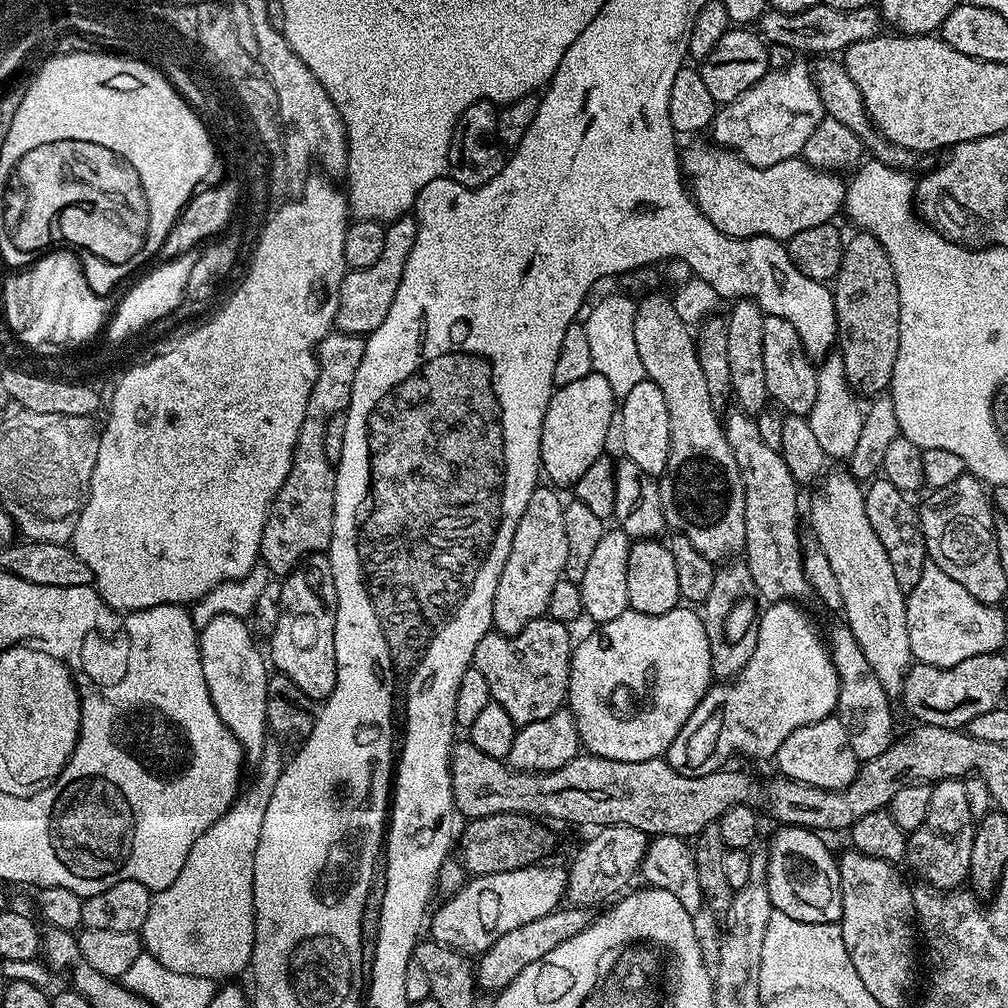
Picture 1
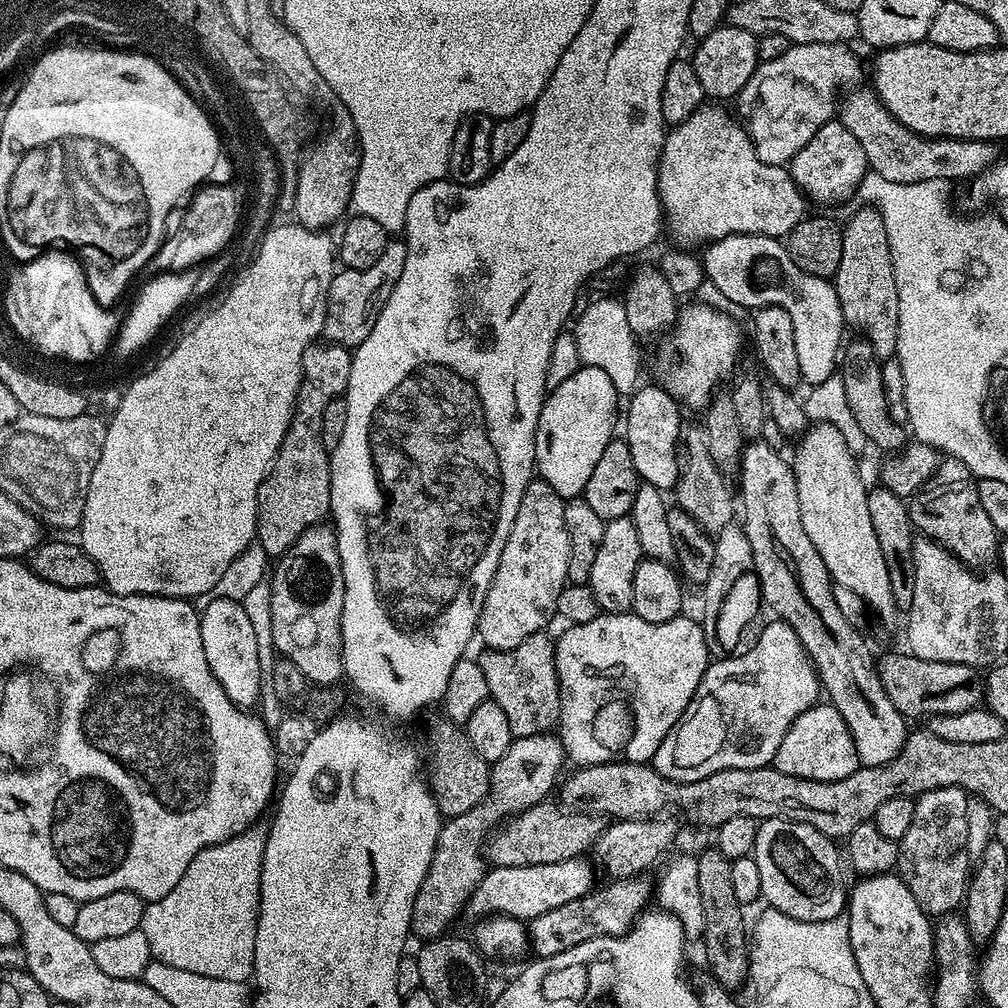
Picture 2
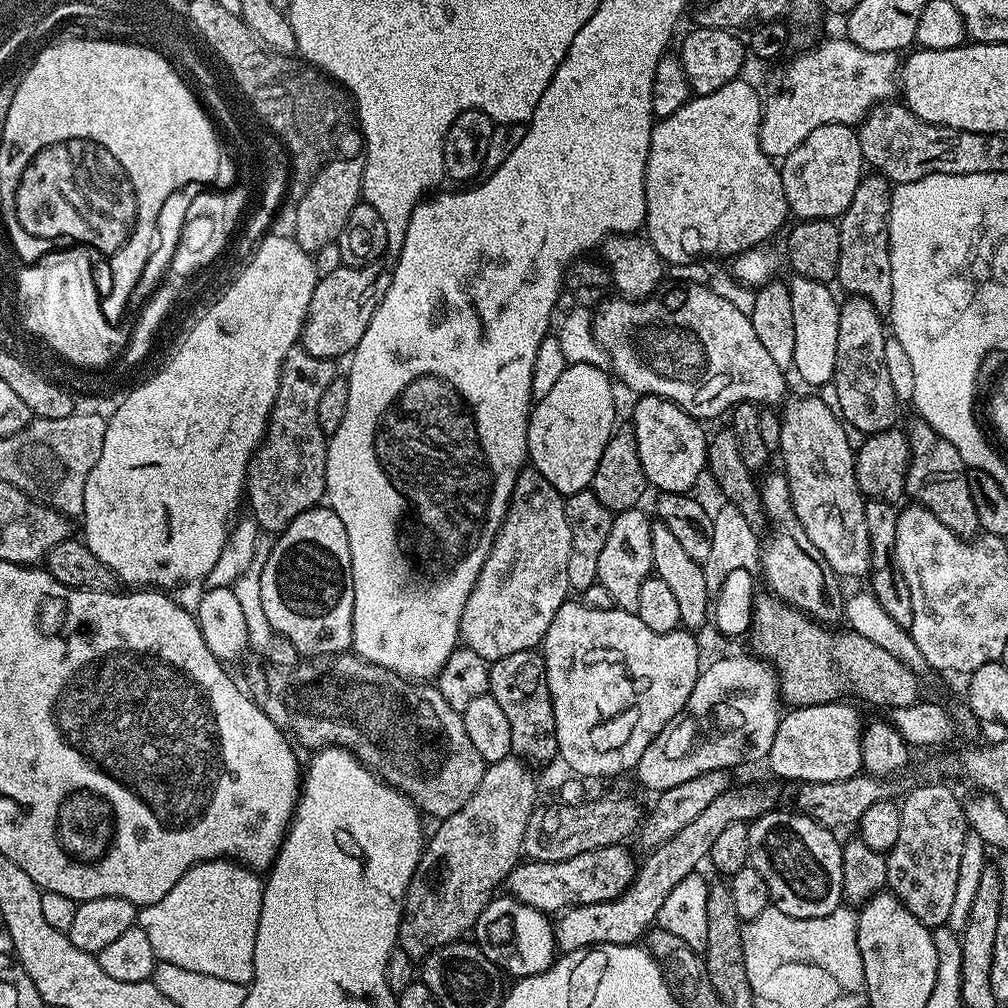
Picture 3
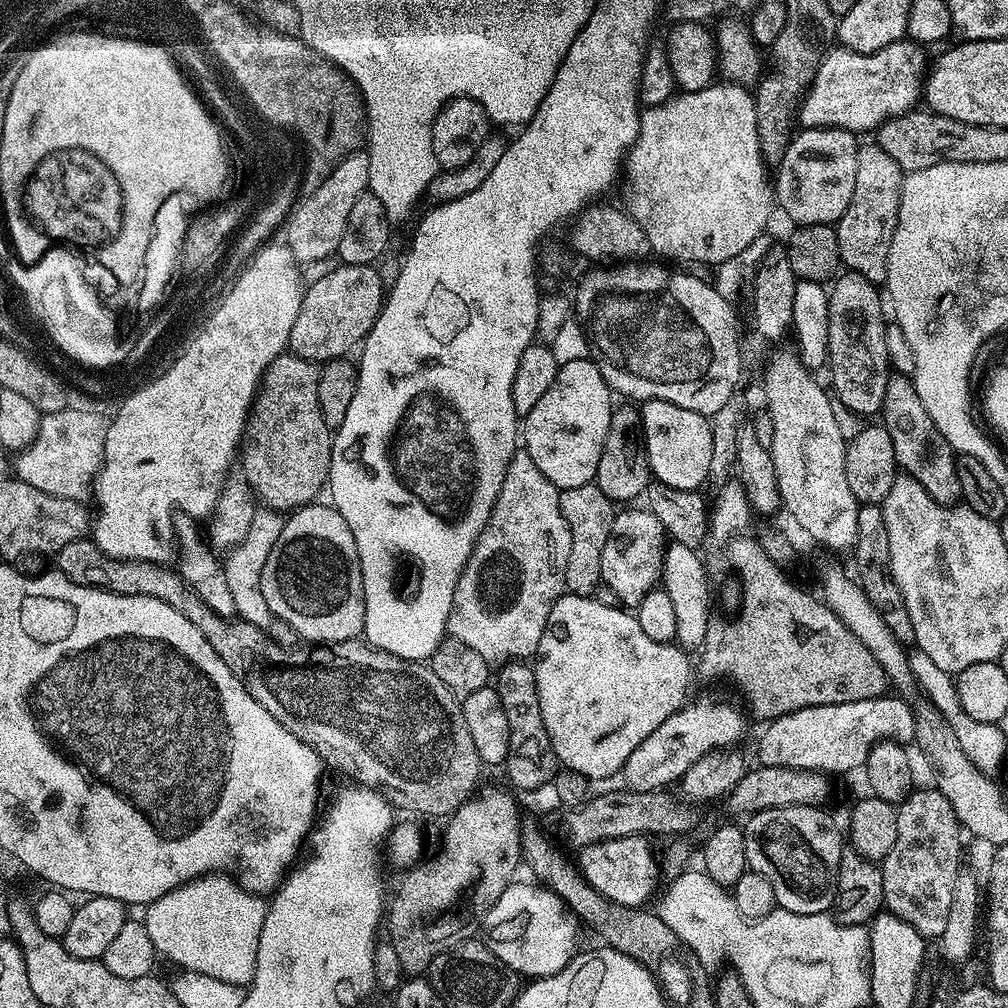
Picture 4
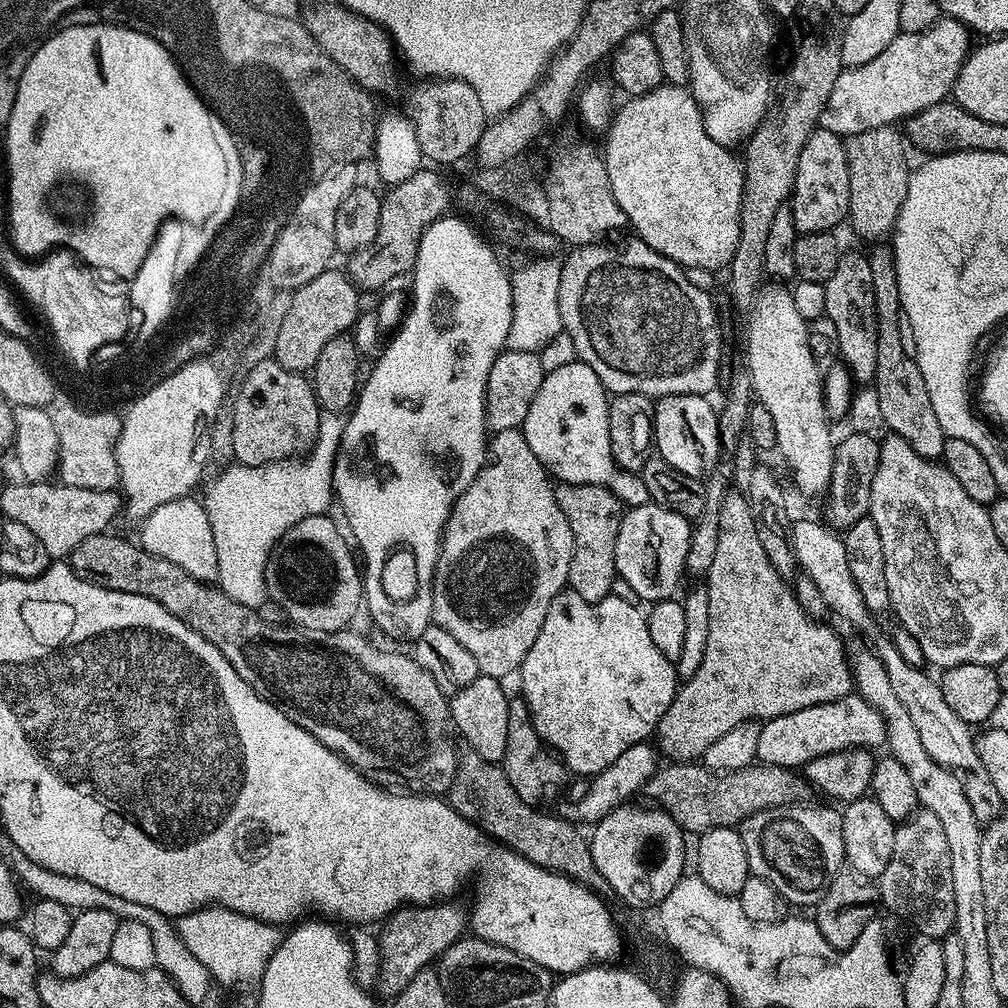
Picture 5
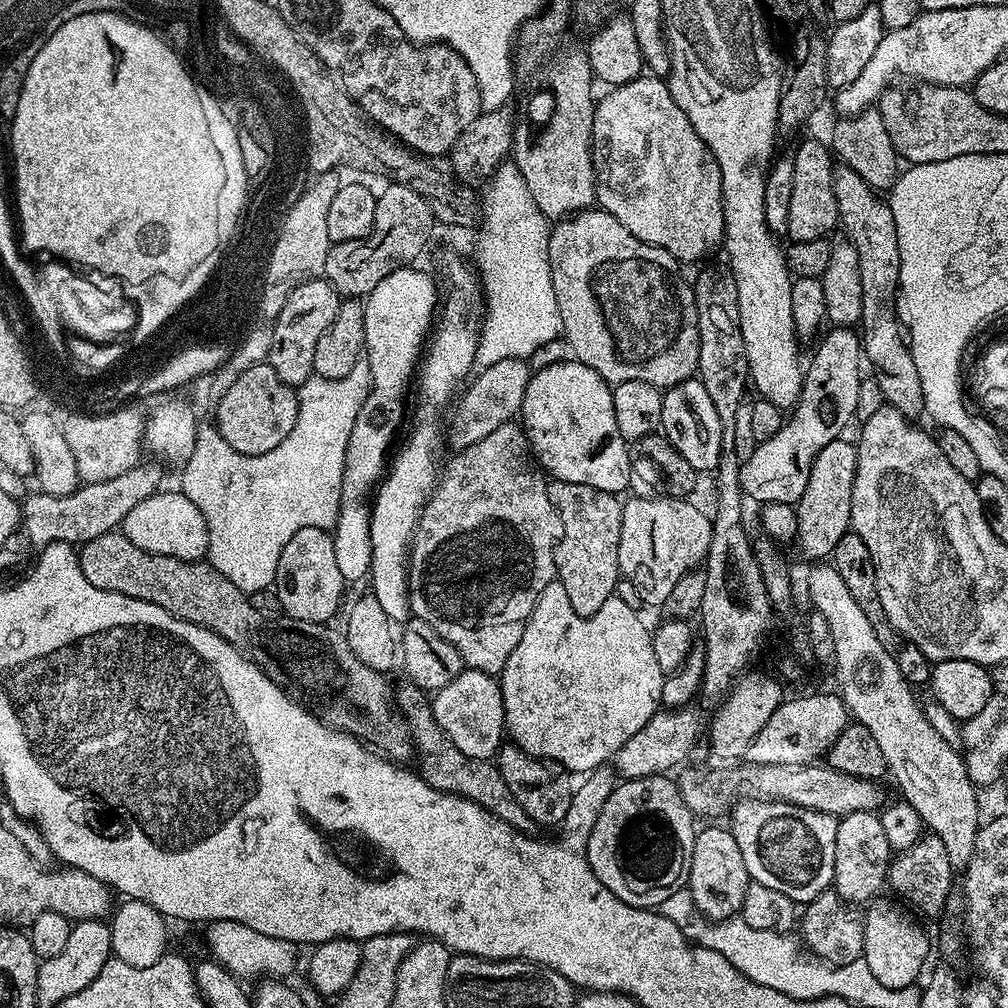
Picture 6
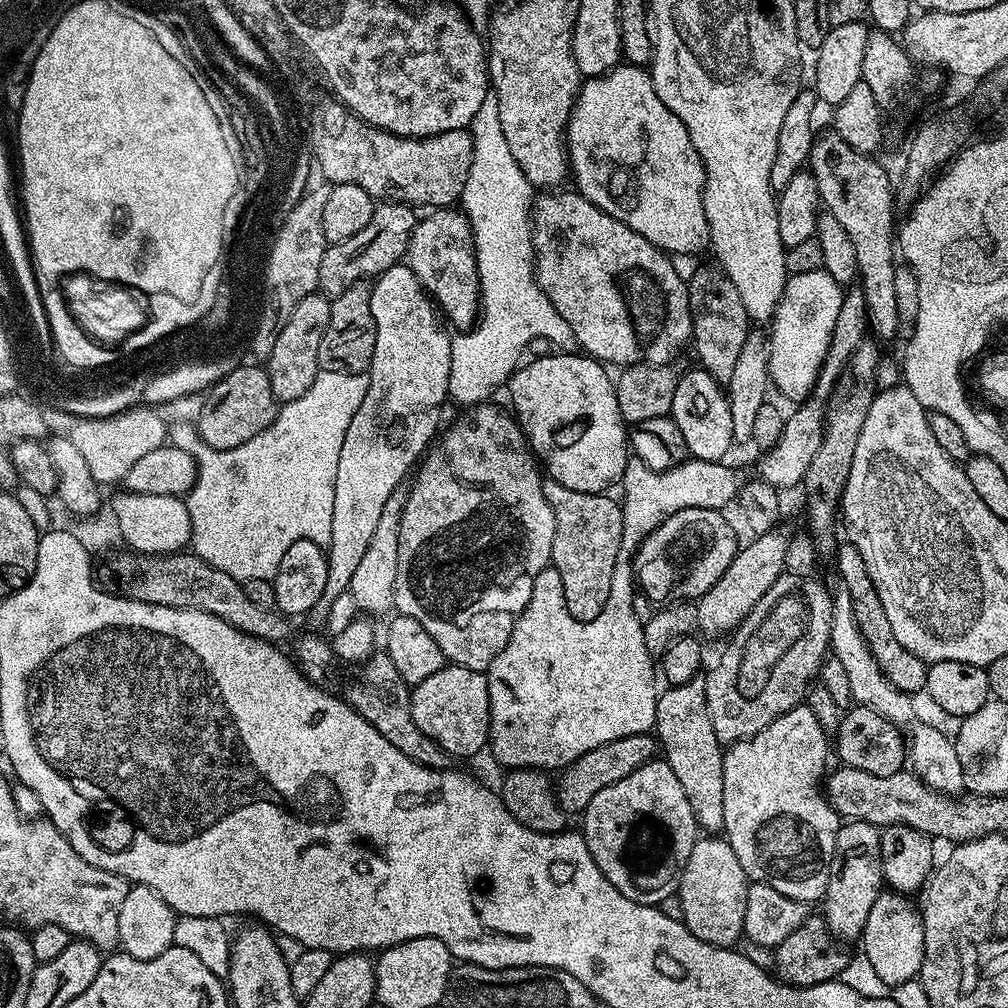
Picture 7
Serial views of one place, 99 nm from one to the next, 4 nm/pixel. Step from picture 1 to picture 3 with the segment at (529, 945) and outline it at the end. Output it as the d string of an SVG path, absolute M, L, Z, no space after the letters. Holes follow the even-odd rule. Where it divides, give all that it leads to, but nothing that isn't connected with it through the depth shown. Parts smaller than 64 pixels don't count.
M744 784L741 788L729 786L725 792L718 794L718 798L714 798L714 802L710 802L710 806L706 806L706 810L702 810L702 814L698 814L698 818L694 818L694 822L682 826L682 830L678 830L674 838L670 838L665 844L659 844L647 853L648 857L639 865L632 885L623 894L615 896L613 900L603 900L601 904L578 904L559 913L554 924L557 949L565 953L576 952L580 948L595 948L598 944L636 944L639 936L641 935L641 939L649 931L650 926L657 923L662 902L666 902L670 890L676 889L682 878L693 875L697 871L696 863L707 857L710 846L714 846L714 841L720 837L722 830L726 830L730 822L748 824L776 807L775 790L767 788L764 784Z

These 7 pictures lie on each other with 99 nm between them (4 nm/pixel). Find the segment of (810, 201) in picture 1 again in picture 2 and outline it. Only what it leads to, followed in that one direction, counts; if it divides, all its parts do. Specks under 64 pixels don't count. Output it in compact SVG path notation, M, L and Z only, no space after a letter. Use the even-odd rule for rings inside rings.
M702 106L665 135L660 164L656 167L662 220L667 235L668 232L672 235L672 244L704 246L727 236L787 237L788 232L794 230L794 226L798 226L798 222L806 215L806 197L793 182L791 171L779 164L762 162L754 150L747 127L724 109L727 107L708 107Z

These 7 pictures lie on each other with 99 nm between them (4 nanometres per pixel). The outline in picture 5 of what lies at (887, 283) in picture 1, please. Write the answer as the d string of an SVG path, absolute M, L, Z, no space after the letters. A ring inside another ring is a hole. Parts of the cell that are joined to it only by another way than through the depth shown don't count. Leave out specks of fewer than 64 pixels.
M889 126L886 128L867 128L862 130L862 134L854 134L853 136L847 137L844 140L844 149L846 150L846 162L848 163L848 169L850 170L850 206L848 207L848 214L846 217L847 223L850 225L852 223L852 228L861 236L864 240L876 240L872 242L880 242L880 240L889 235L895 229L896 219L898 214L902 210L902 202L906 202L906 190L908 189L908 177L910 175L910 167L908 168L908 156L904 153L904 144L906 145L906 140L903 135L899 132L896 133L897 129L895 127Z

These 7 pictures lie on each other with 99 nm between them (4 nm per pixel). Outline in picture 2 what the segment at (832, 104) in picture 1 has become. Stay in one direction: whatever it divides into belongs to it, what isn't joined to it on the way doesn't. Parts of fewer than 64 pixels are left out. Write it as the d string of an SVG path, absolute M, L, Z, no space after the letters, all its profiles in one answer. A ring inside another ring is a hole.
M857 86L843 97L838 108L838 119L848 127L850 134L854 134L854 138L858 138L863 152L866 153L869 169L882 174L882 178L890 182L913 184L927 180L967 181L989 168L998 156L997 145L991 140L920 136L914 130L902 126L898 118L891 116L879 96L868 86Z

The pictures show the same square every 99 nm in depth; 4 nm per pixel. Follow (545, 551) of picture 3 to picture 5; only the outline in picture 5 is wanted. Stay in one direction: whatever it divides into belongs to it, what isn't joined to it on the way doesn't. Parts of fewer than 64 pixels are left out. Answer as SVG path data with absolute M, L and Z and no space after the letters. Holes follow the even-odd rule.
M514 428L495 433L490 440L490 459L476 476L476 481L452 507L452 513L444 524L444 534L440 537L440 557L432 573L432 623L446 630L446 634L452 635L455 640L462 642L462 646L466 646L466 650L470 650L474 662L478 662L480 675L497 678L505 678L511 672L513 675L526 658L530 646L534 646L534 638L538 638L538 630L542 630L542 622L546 622L546 610L550 610L550 602L554 602L559 592L565 591L573 550L574 534L570 530L570 522L566 522L566 514L562 514L556 501L556 488L542 462L538 462L534 450L530 450L530 442L526 442L523 431Z

